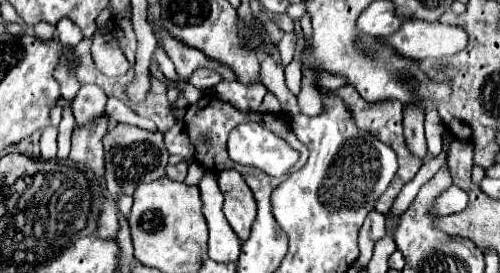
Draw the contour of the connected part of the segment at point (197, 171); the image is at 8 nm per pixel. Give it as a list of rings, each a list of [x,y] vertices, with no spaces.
[[[193,162],[188,166],[188,173],[184,180],[187,185],[198,186],[201,178],[204,175],[204,169],[197,162]]]

